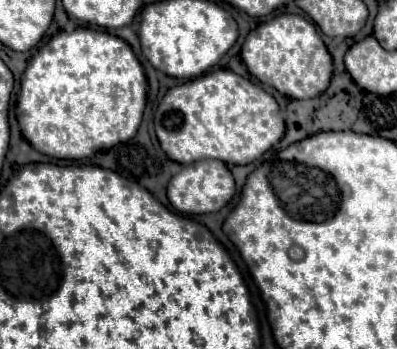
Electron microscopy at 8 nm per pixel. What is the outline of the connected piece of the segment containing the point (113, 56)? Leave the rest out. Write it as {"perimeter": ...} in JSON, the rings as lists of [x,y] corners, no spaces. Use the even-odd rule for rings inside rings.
{"perimeter":[[[92,28],[60,32],[44,44],[24,70],[16,102],[22,136],[38,152],[80,160],[128,142],[146,106],[146,76],[132,48],[118,36]]]}

